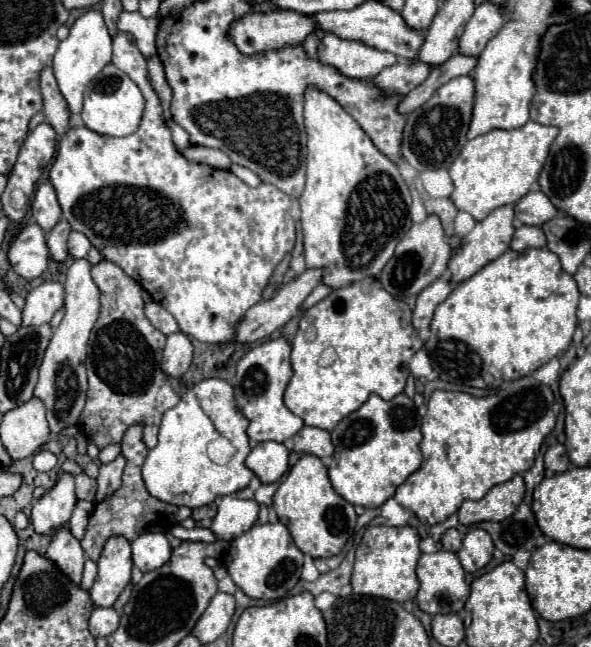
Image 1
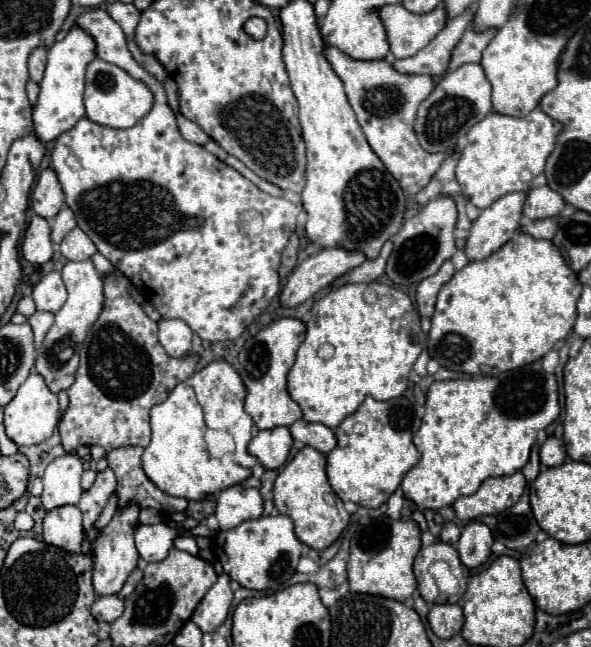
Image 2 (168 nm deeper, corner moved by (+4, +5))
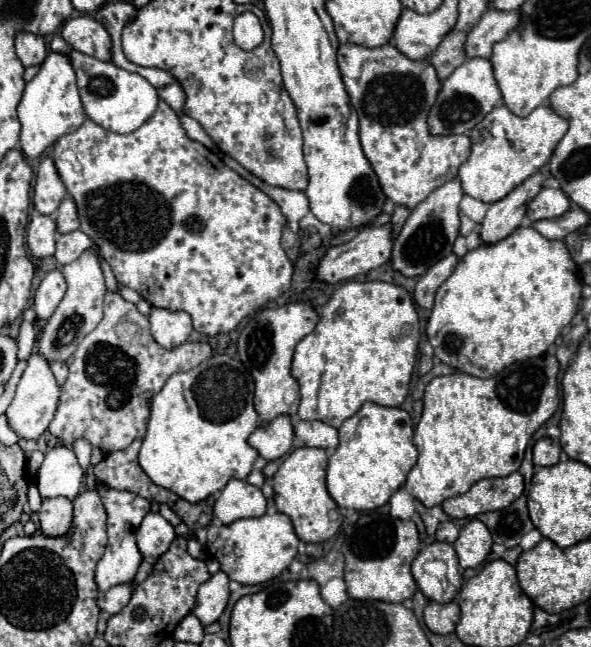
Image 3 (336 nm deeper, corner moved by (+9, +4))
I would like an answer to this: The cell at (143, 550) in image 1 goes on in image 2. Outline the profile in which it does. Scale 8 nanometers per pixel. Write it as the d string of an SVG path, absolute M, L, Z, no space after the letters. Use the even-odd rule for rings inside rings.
M166 523L140 525L134 533L138 555L146 561L166 559L174 537L176 537L176 531L170 529Z

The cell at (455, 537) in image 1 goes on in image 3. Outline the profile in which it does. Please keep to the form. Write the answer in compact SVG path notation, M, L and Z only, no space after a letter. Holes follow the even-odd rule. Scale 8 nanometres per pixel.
M451 520L439 524L437 534L435 534L435 538L437 538L439 542L447 542L447 544L453 544L453 542L457 540L457 536L459 536L459 530L457 530L457 526L455 526Z

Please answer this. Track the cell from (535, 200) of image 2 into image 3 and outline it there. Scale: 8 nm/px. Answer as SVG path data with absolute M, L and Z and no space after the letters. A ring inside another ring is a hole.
M543 188L529 204L527 208L527 216L537 222L537 220L545 220L545 218L557 218L561 214L565 214L571 208L569 198L565 198L567 194L563 190L553 190L553 188Z

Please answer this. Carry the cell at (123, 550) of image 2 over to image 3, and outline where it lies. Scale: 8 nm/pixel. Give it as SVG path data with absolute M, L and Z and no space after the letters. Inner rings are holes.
M97 484L95 490L99 492L101 502L105 506L105 512L107 512L109 542L107 542L107 550L105 550L103 558L97 564L97 572L95 572L95 582L97 582L99 590L105 592L111 586L131 582L137 574L137 568L139 568L143 556L137 548L135 532L137 532L143 516L149 512L149 500L145 500L141 496L135 496L133 492L119 492L119 490L113 490L113 488L103 488L101 484Z

